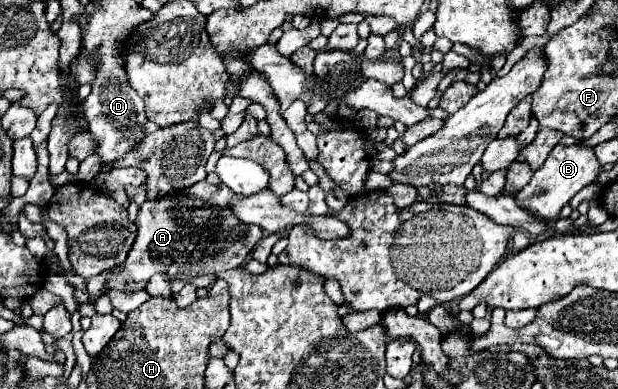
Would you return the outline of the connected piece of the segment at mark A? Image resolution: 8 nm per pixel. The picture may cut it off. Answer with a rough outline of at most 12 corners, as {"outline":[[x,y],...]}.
{"outline":[[198,182],[144,202],[122,270],[196,278],[242,266],[264,234],[234,192]]}

